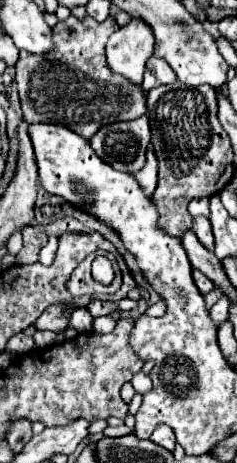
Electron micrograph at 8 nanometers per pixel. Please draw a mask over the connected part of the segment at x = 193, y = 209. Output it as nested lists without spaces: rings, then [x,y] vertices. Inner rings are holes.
[[[203,197],[203,199],[195,199],[195,201],[191,201],[191,205],[189,205],[189,213],[193,215],[193,217],[197,217],[197,215],[205,215],[205,217],[209,217],[209,197]]]

